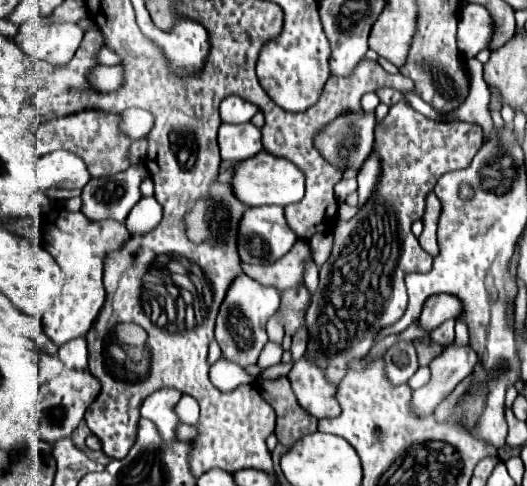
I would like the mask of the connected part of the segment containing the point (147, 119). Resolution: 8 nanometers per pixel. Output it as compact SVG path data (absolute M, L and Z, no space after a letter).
M137 108L125 110L121 116L121 126L125 126L123 132L129 138L139 140L139 138L147 136L149 130L153 128L153 114L145 112L145 110L137 110Z

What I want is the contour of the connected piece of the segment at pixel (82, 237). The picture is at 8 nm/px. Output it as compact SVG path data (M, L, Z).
M61 210L51 224L47 226L45 232L45 250L57 260L65 274L65 286L61 294L61 302L53 306L45 316L43 316L43 326L47 336L57 344L65 344L73 338L85 336L101 306L105 300L105 290L103 290L103 258L109 250L121 246L127 238L127 228L121 222L115 220L105 220L105 222L95 222L83 216L83 212L69 212Z

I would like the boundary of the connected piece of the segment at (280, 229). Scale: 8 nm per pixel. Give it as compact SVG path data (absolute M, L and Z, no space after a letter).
M277 206L249 208L241 218L237 244L239 244L241 260L247 264L273 264L279 258L283 258L295 242L297 242L297 234L289 228L283 208L277 208Z

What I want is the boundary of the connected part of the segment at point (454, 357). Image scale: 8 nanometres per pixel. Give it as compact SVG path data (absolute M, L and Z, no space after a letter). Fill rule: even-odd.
M447 346L437 360L429 364L431 382L413 392L413 408L417 414L429 414L453 388L467 378L477 364L477 352L471 346Z

